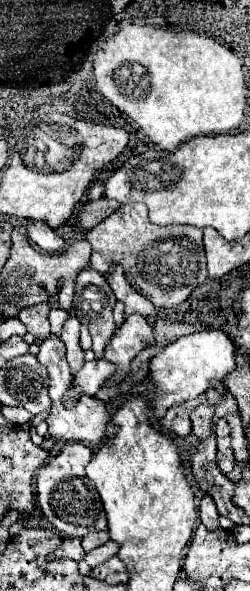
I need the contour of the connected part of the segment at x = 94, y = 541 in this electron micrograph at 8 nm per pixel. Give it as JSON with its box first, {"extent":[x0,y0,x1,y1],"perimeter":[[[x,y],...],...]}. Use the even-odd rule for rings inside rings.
{"extent":[81,531,109,551],"perimeter":[[[97,531],[97,533],[89,533],[89,535],[85,535],[85,537],[81,539],[81,543],[83,543],[83,549],[89,551],[89,549],[95,549],[95,547],[103,545],[107,539],[109,539],[107,531]]]}

